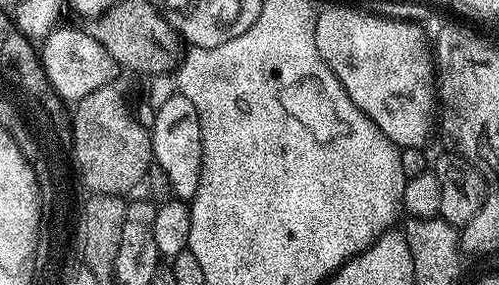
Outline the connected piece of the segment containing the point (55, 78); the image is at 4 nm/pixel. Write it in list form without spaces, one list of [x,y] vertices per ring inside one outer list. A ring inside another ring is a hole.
[[[84,27],[53,29],[52,34],[42,42],[42,60],[48,83],[65,103],[79,103],[86,99],[86,95],[98,91],[102,86],[112,85],[116,73],[118,74],[116,60],[112,58],[110,51],[106,51],[106,47],[102,47],[102,43],[90,36]]]

